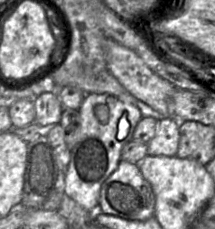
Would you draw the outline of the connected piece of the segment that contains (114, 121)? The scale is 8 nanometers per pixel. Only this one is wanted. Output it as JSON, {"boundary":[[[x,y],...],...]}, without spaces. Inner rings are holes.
{"boundary":[[[86,94],[80,108],[79,138],[71,149],[70,161],[64,175],[64,194],[74,200],[83,209],[95,212],[99,208],[99,196],[103,183],[116,170],[121,160],[121,150],[132,140],[134,130],[142,119],[136,105],[124,103],[108,94]],[[97,105],[108,107],[108,121],[102,124],[95,116]]]}

